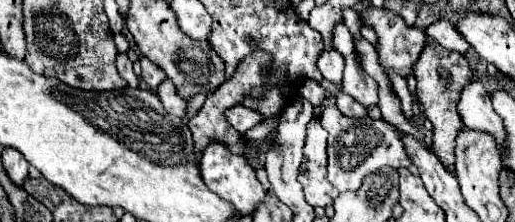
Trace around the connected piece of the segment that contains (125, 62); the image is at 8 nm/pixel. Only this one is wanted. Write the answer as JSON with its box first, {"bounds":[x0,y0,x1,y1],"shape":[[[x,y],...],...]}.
{"bounds":[116,53,140,89],"shape":[[[120,53],[120,55],[118,55],[118,59],[116,59],[116,67],[118,67],[120,77],[128,81],[128,87],[136,89],[140,81],[138,81],[138,77],[136,77],[136,75],[134,75],[134,71],[132,71],[132,61],[128,59],[128,55],[126,55],[126,53]]]}

